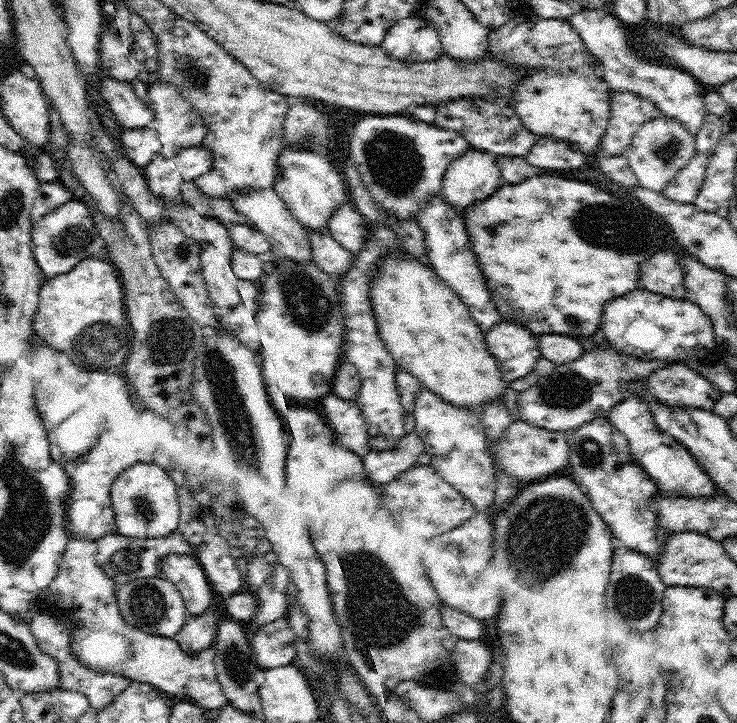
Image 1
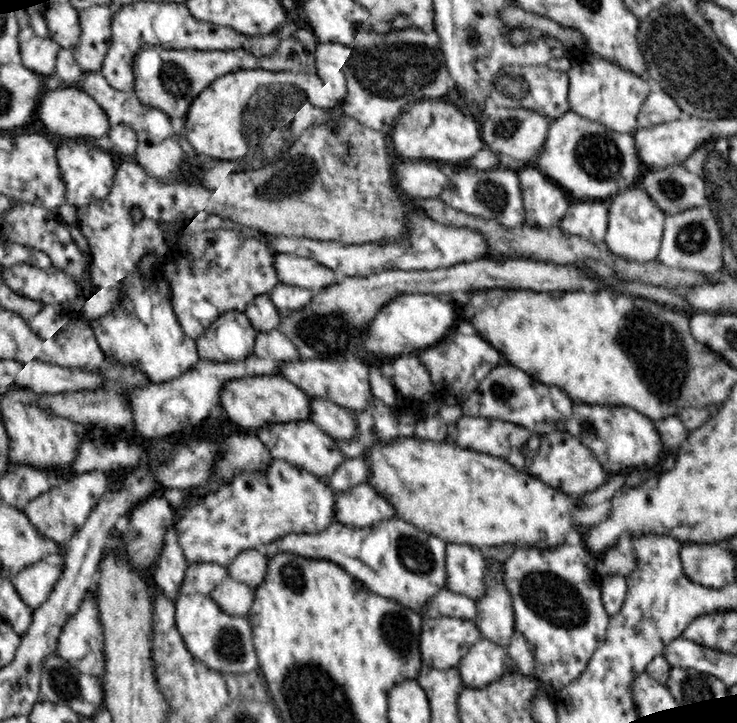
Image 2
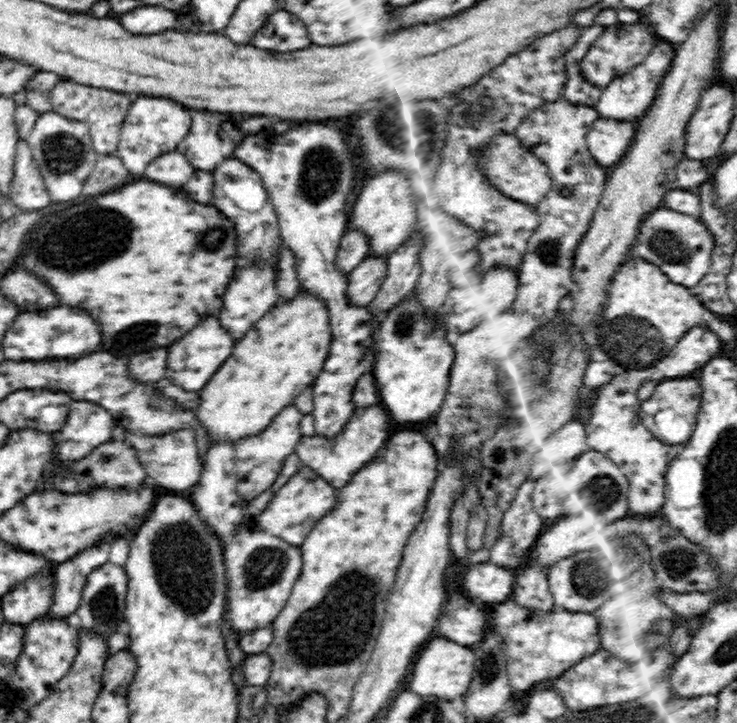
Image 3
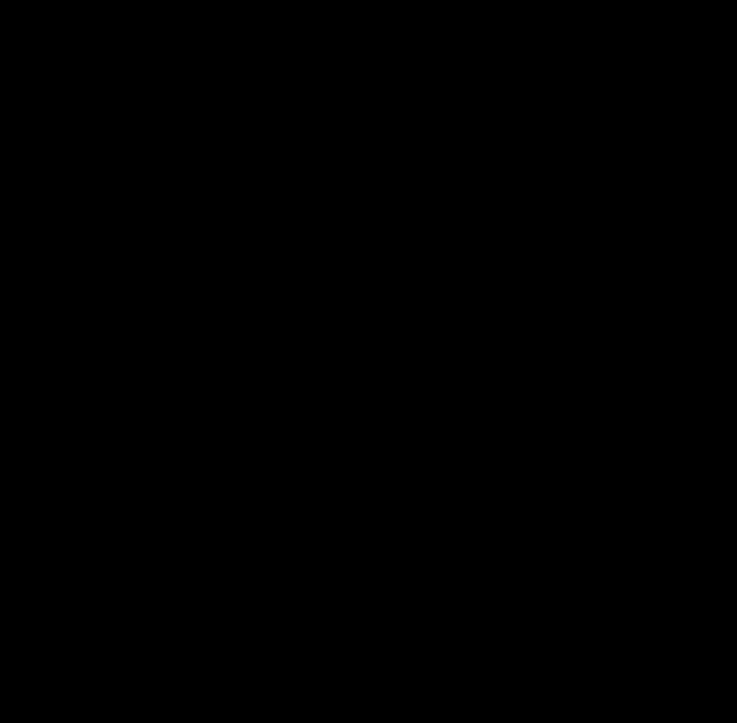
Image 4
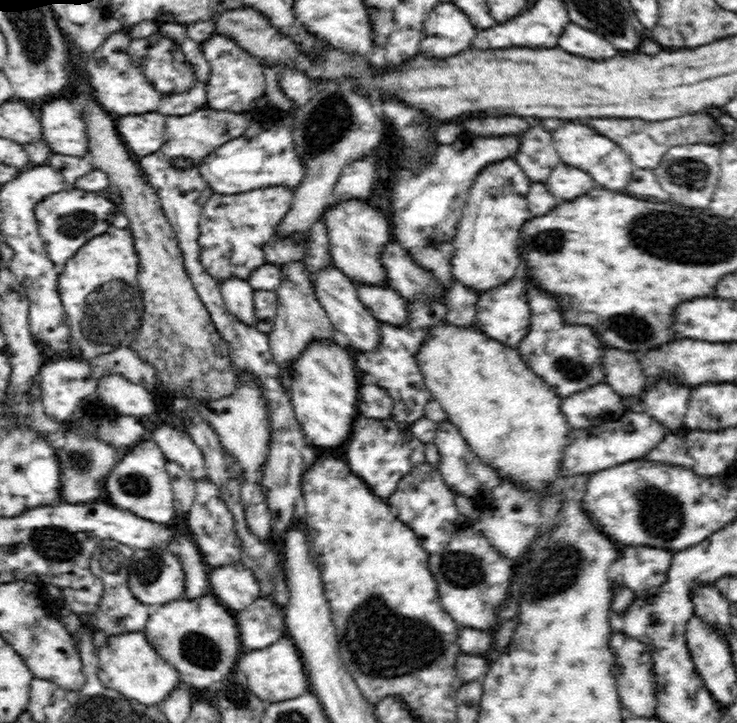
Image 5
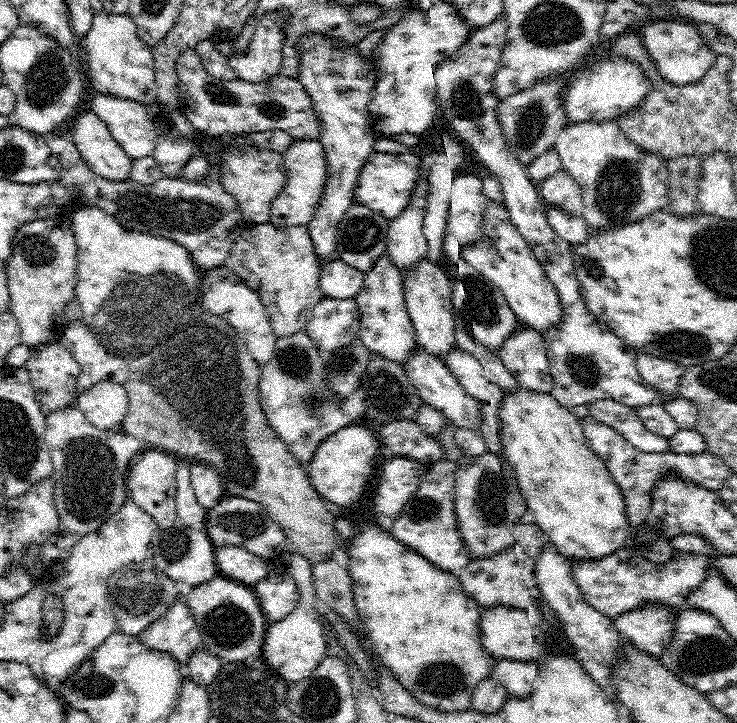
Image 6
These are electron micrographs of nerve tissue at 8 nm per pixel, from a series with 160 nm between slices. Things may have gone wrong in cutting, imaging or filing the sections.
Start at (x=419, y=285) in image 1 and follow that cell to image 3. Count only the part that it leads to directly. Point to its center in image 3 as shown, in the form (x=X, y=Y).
(x=277, y=360)

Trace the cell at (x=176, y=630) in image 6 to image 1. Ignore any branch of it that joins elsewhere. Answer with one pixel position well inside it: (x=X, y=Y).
(x=141, y=707)

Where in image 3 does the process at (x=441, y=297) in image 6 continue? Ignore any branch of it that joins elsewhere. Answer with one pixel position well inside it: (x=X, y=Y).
(x=383, y=211)

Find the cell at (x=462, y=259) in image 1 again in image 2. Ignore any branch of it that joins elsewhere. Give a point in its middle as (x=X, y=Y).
(x=361, y=508)

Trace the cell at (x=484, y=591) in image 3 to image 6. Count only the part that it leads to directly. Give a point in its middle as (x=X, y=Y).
(x=235, y=561)

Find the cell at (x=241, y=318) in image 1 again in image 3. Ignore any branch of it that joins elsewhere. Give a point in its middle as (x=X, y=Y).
(x=462, y=310)

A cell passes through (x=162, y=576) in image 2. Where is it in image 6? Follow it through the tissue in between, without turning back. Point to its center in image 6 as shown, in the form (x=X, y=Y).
(x=614, y=86)

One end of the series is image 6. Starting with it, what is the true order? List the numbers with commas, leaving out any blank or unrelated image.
6, 2, 5, 3, 1

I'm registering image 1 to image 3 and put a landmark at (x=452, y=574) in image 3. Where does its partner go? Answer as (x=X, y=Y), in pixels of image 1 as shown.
(x=284, y=596)

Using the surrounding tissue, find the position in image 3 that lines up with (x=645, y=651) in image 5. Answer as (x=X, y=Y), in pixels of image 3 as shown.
(x=104, y=665)

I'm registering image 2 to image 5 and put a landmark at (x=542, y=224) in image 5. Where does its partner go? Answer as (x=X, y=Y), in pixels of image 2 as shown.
(x=265, y=559)

